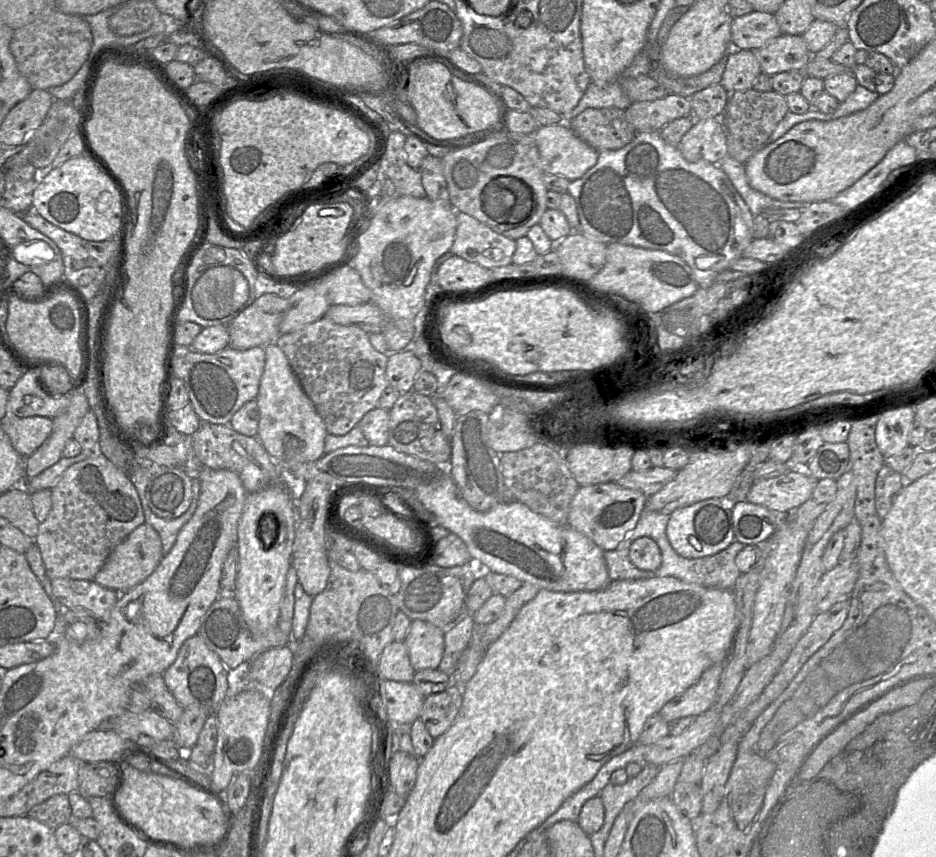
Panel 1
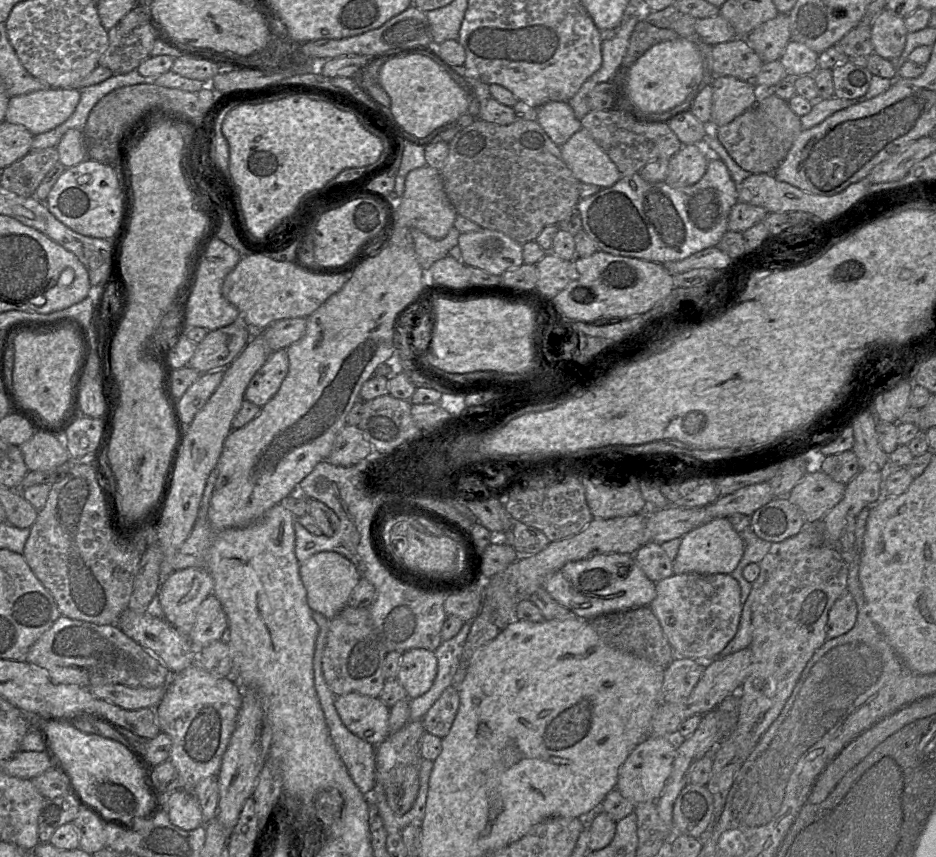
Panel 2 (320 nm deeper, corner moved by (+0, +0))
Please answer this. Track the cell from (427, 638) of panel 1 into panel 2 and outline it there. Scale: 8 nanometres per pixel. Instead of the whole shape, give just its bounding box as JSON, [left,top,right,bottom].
[396,648,437,699]

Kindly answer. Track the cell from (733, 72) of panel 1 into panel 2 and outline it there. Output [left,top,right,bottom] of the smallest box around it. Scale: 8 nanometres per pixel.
[711,76,760,128]

